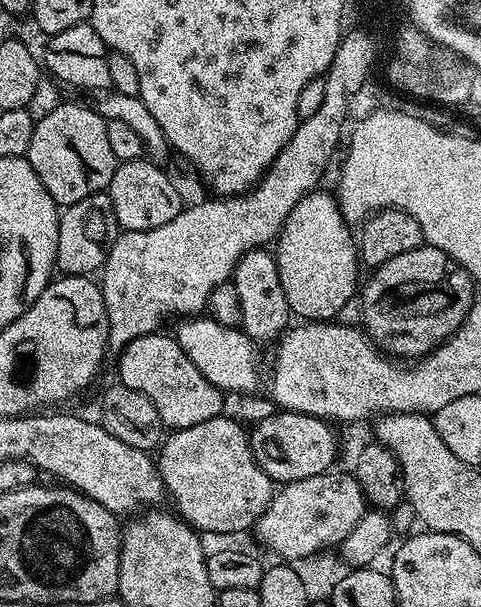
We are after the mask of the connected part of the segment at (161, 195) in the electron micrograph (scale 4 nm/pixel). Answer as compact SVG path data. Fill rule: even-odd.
M150 159L116 164L113 179L107 184L105 192L111 196L113 215L117 215L120 230L128 233L149 231L169 223L169 219L177 219L177 215L184 209L185 201L178 187L159 169L162 168Z

